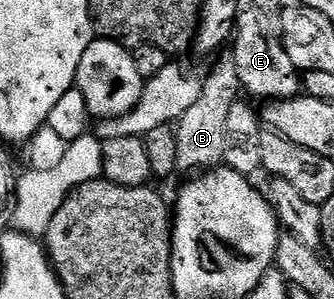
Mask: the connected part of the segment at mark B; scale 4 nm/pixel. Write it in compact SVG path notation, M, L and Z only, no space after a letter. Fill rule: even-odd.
M231 57L218 60L213 65L212 72L208 76L206 74L203 76L198 101L194 101L194 105L190 105L190 109L186 109L186 113L180 118L180 122L175 124L176 136L178 137L177 172L200 173L205 169L212 169L223 164L224 154L226 153L226 120L230 118L230 109L234 109L234 105L241 98L241 95L242 88L238 81L238 65L234 63Z

